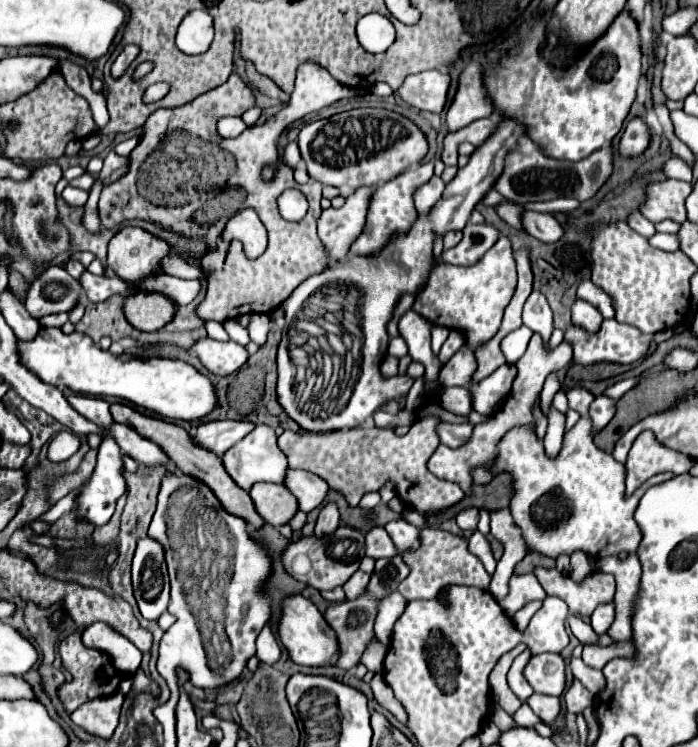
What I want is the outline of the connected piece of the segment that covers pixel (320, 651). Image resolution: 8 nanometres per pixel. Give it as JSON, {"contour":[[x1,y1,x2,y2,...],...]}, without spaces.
{"contour":[[294,595,290,599,284,599,282,603,282,619,280,619,280,641,290,653,290,659,296,665,304,667,326,667,334,665,340,657,340,645,334,629,324,621,322,613,316,609,316,605,302,597]]}

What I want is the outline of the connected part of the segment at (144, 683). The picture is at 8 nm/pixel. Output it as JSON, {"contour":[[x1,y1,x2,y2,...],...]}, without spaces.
{"contour":[[138,669,138,671,134,673,134,685,132,685,132,689,134,689,134,691,152,691,154,695,158,695,158,693,160,693,158,685,156,685,156,683,152,683,152,681,144,675,144,671,142,671,142,669]]}

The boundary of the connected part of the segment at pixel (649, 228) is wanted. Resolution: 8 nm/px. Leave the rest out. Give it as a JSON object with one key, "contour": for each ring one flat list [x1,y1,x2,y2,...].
{"contour":[[636,211,636,213,632,213,632,215,628,217,628,225,630,225,636,233,640,233,640,235,644,235,644,237,652,237,652,235,656,233,654,223,650,223,640,211]]}

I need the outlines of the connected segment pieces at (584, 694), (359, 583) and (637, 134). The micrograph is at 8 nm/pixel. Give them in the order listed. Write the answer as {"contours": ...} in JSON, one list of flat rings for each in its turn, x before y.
{"contours":[[[574,679,572,687,566,691,564,699,566,699,568,711,574,711,578,715,578,713,582,713,588,707,588,703,590,703,588,699,594,699,594,695,578,679]],[[356,571,356,573,346,581,346,585,343,585,346,599,352,599,354,595,364,593,364,589,366,589,366,585,368,585,368,579,370,579,370,575,366,575,364,571]],[[634,117,624,129,624,133,622,133,620,141,618,141,616,153,620,157,624,157,624,159,632,159,632,157,642,155,650,147,650,143,652,143,650,127,646,125,644,119]]]}

